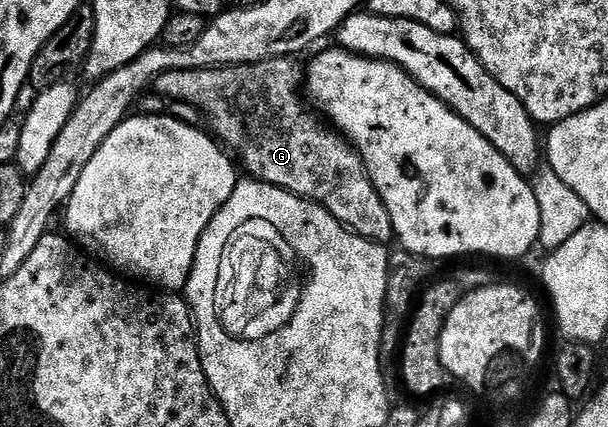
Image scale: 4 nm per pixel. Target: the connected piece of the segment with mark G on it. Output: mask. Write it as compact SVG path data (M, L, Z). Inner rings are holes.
M283 56L263 62L247 62L245 66L215 66L213 70L177 70L161 74L156 80L156 86L159 86L157 89L163 95L170 94L171 103L183 102L201 117L203 114L209 133L227 151L236 155L241 169L245 173L247 170L251 179L279 186L289 194L323 206L337 222L341 222L351 234L359 238L383 244L393 243L395 236L392 216L388 216L388 208L384 200L380 200L380 192L376 192L362 157L339 131L327 125L308 105L304 97L304 70L294 62L297 61L293 57Z

